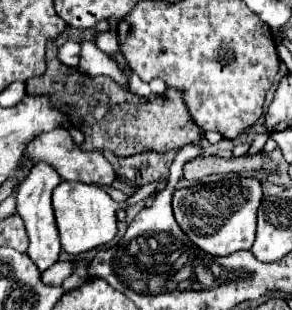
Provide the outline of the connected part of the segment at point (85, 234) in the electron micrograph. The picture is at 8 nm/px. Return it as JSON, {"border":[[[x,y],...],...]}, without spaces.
{"border":[[[160,178],[138,188],[125,203],[115,203],[103,189],[99,189],[99,187],[95,187],[95,185],[83,185],[83,183],[61,181],[61,183],[53,189],[53,211],[55,211],[57,229],[59,229],[61,249],[75,257],[75,255],[79,255],[79,253],[85,253],[85,251],[89,251],[89,249],[95,249],[95,247],[99,247],[99,245],[109,243],[109,241],[115,237],[115,233],[117,233],[117,210],[125,210],[137,202],[146,199],[163,180],[163,178]]]}

